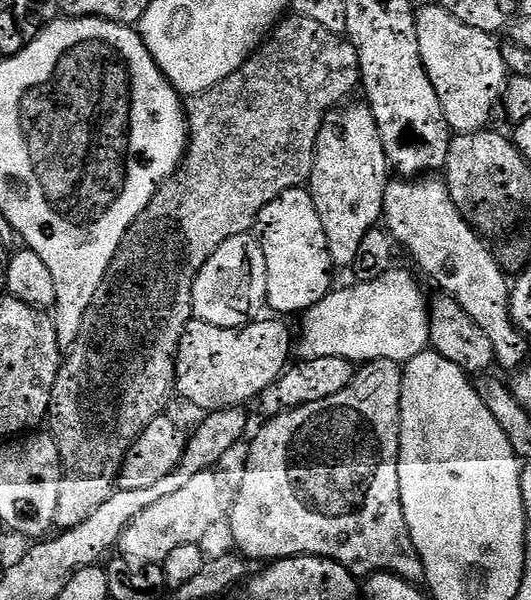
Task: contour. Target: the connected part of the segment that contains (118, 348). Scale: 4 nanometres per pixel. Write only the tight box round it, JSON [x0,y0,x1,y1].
[47,16,360,531]

